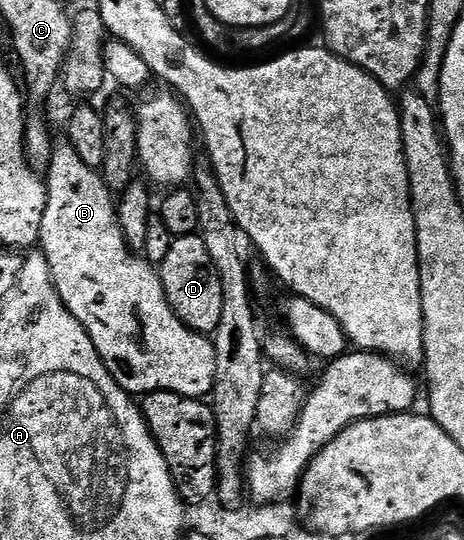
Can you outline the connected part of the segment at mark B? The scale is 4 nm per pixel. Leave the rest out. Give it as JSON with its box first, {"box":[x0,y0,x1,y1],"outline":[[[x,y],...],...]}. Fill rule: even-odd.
{"box":[39,144,215,399],"outline":[[[70,144],[57,145],[46,167],[48,203],[42,216],[39,249],[50,268],[50,276],[62,304],[86,328],[98,356],[123,390],[133,396],[159,390],[203,399],[215,384],[215,344],[207,334],[197,334],[170,308],[157,267],[133,252],[124,241],[117,203],[99,169],[87,166]]]}

